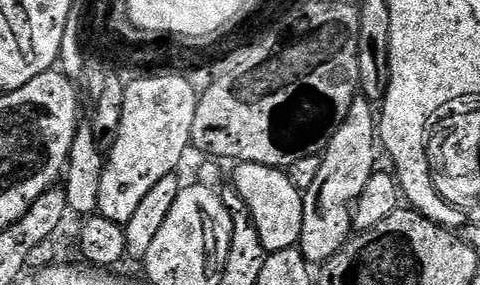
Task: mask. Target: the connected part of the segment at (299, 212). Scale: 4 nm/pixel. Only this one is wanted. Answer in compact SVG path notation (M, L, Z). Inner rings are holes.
M240 161L234 166L234 192L247 204L247 216L255 224L257 235L268 253L298 246L303 222L303 193L284 170L265 167L261 163Z

